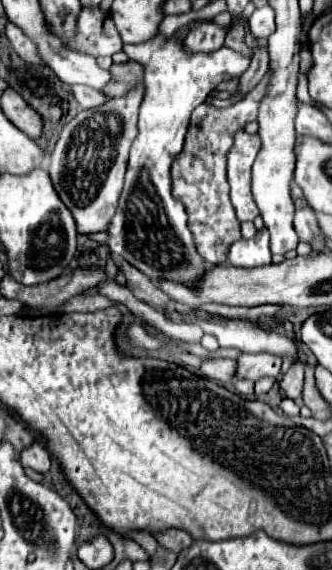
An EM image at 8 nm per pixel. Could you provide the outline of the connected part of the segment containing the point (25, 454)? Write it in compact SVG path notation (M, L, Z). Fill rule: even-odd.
M32 442L28 448L20 452L20 460L26 468L32 468L36 472L46 474L50 470L50 454L40 442Z

